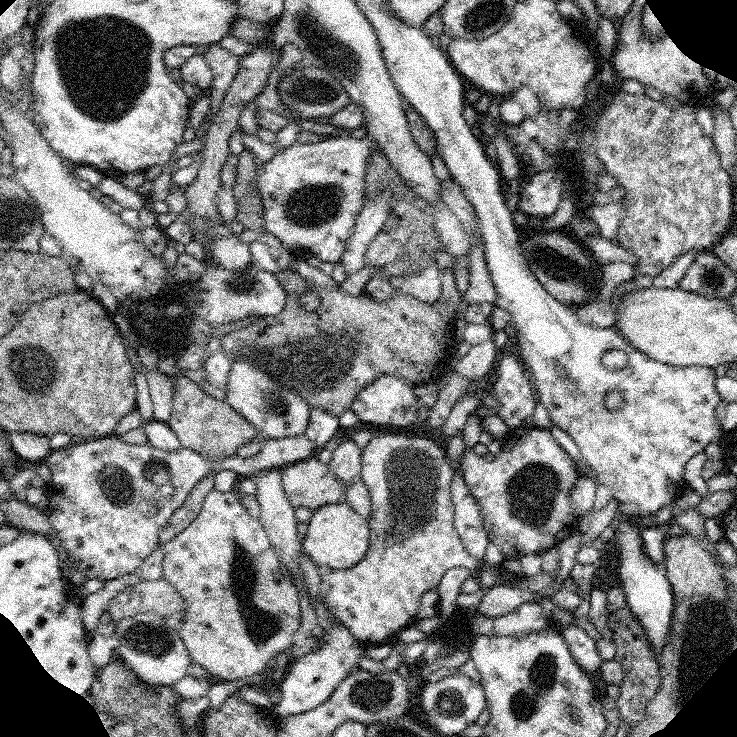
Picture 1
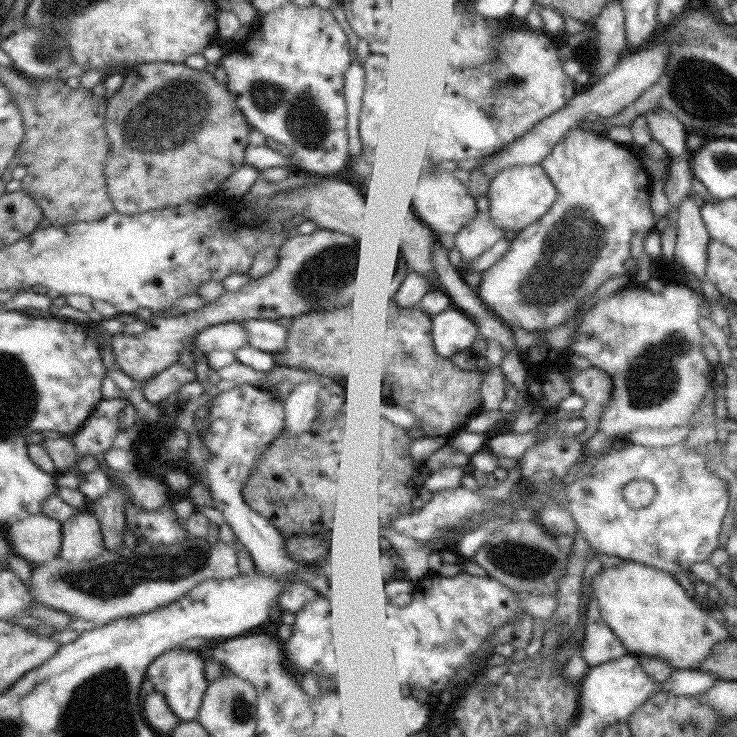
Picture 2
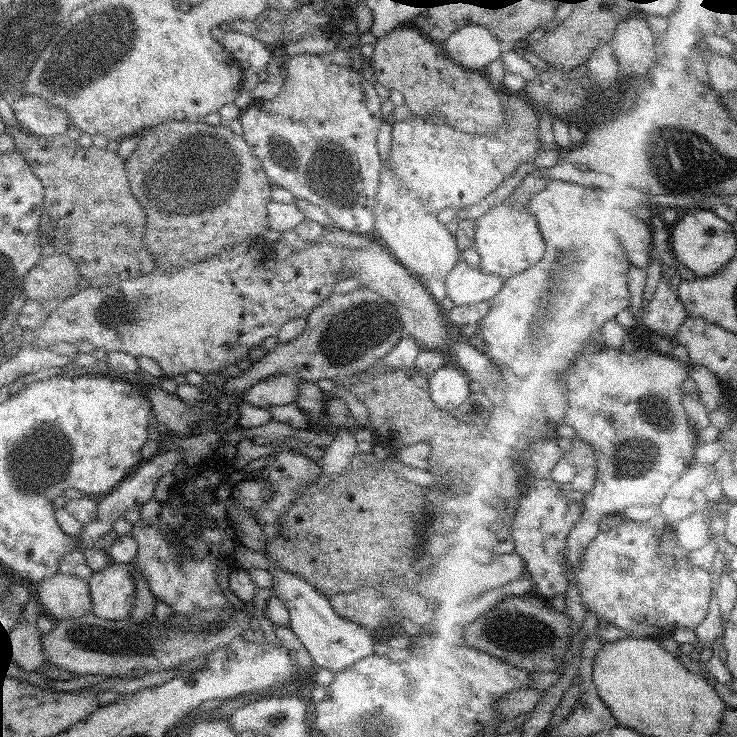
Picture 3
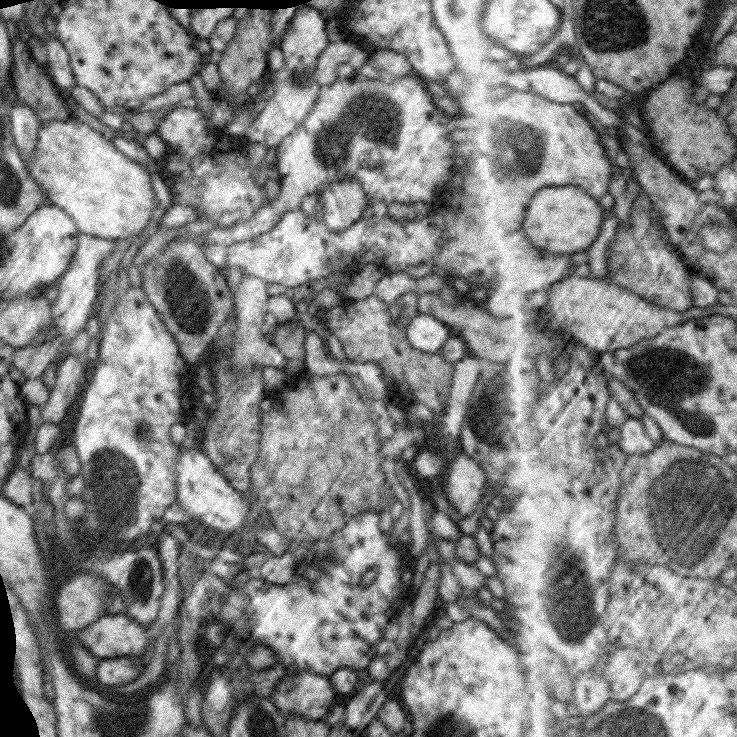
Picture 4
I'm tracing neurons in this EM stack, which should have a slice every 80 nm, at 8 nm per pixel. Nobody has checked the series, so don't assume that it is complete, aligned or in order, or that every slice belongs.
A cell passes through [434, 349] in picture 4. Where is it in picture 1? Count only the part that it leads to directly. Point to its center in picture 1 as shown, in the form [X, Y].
[388, 399]

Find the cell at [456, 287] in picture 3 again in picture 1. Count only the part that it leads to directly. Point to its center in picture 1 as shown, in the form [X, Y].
[346, 464]

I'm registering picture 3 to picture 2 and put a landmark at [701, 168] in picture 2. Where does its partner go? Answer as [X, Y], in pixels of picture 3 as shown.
[680, 238]

